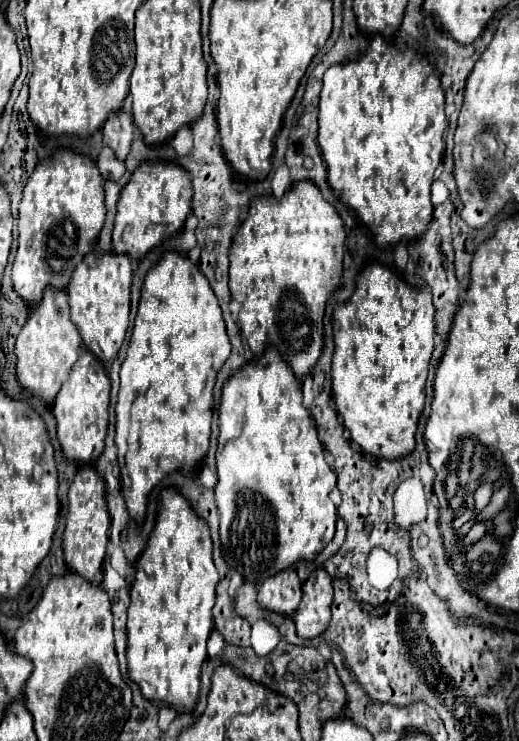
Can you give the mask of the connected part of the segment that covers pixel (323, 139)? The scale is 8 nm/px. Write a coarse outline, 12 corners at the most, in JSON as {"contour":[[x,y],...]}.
{"contour":[[373,35],[324,73],[328,185],[379,247],[424,235],[444,91]]}

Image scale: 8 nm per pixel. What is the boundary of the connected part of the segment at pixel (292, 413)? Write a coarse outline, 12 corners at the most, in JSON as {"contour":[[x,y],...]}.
{"contour":[[274,346],[222,389],[214,495],[246,581],[332,541],[336,475]]}

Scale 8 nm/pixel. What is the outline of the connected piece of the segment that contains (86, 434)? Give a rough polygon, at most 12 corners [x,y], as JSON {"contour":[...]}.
{"contour":[[82,351],[52,405],[68,461],[96,463],[110,379]]}

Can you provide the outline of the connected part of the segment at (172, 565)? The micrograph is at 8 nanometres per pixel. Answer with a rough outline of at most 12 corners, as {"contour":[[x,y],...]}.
{"contour":[[176,489],[136,563],[128,671],[192,713],[218,571]]}

